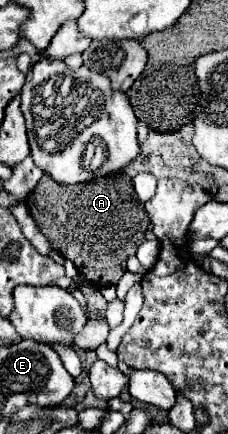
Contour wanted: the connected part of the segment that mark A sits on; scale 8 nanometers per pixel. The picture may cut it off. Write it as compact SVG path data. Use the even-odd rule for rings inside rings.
M124 172L108 174L76 186L56 184L48 174L44 174L30 200L32 202L26 202L26 206L50 246L62 252L64 258L70 258L78 272L96 286L116 284L122 278L126 258L136 254L150 224L132 180L124 176Z

